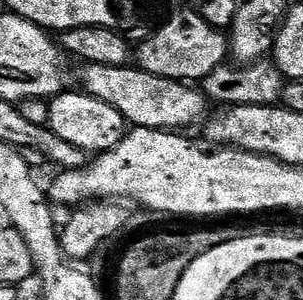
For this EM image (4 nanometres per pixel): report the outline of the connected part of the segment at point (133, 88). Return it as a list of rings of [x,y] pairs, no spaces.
[[[87,64],[83,69],[80,74],[83,93],[93,94],[98,100],[110,104],[110,108],[119,112],[125,123],[133,127],[180,132],[185,129],[183,126],[192,126],[205,117],[206,99],[199,89],[189,83],[147,74],[145,70],[131,65]]]

